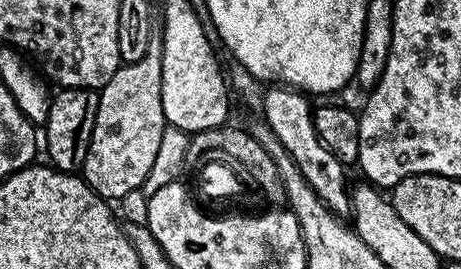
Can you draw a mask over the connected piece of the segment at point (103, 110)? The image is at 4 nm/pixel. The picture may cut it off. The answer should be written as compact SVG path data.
M154 35L142 59L121 64L120 69L99 90L98 115L82 176L102 198L119 199L141 188L157 158L166 126L162 111L162 39Z

